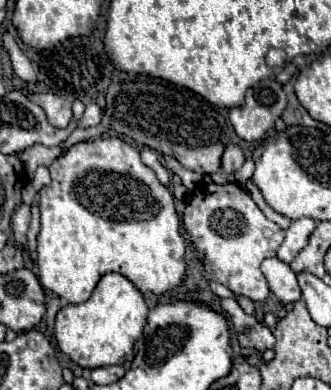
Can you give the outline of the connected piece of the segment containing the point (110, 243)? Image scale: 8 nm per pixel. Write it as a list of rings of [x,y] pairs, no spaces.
[[[99,136],[99,138],[93,138],[93,140],[87,140],[87,142],[81,142],[81,144],[75,144],[73,148],[69,148],[63,156],[59,156],[51,166],[49,166],[49,172],[51,172],[51,184],[45,186],[41,192],[39,192],[39,210],[41,210],[41,232],[37,236],[37,270],[39,270],[39,282],[55,292],[59,298],[67,300],[69,304],[83,304],[91,298],[91,292],[93,288],[97,286],[97,282],[107,274],[107,272],[117,272],[117,274],[123,274],[127,280],[131,280],[135,284],[135,288],[139,292],[151,292],[151,294],[165,294],[173,288],[177,288],[185,276],[187,276],[187,264],[185,264],[185,238],[181,234],[181,218],[175,210],[175,200],[173,200],[173,194],[169,190],[169,186],[161,184],[159,178],[155,176],[155,172],[145,166],[139,158],[139,152],[125,144],[121,138],[117,136]]]

